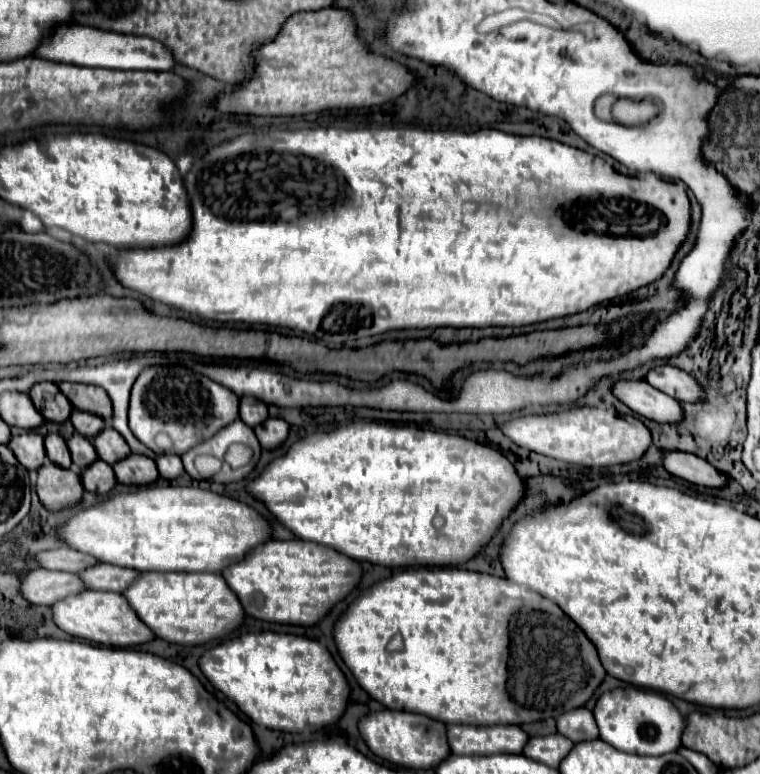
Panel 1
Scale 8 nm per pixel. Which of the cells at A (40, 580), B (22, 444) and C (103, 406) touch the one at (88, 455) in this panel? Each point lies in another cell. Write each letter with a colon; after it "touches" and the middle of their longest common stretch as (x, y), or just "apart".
A: apart
B: apart
C: apart

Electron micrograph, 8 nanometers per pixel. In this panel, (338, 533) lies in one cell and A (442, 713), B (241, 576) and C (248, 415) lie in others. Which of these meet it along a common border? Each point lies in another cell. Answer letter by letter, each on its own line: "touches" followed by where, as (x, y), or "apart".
A: touches (426, 565)
B: touches (330, 548)
C: apart

